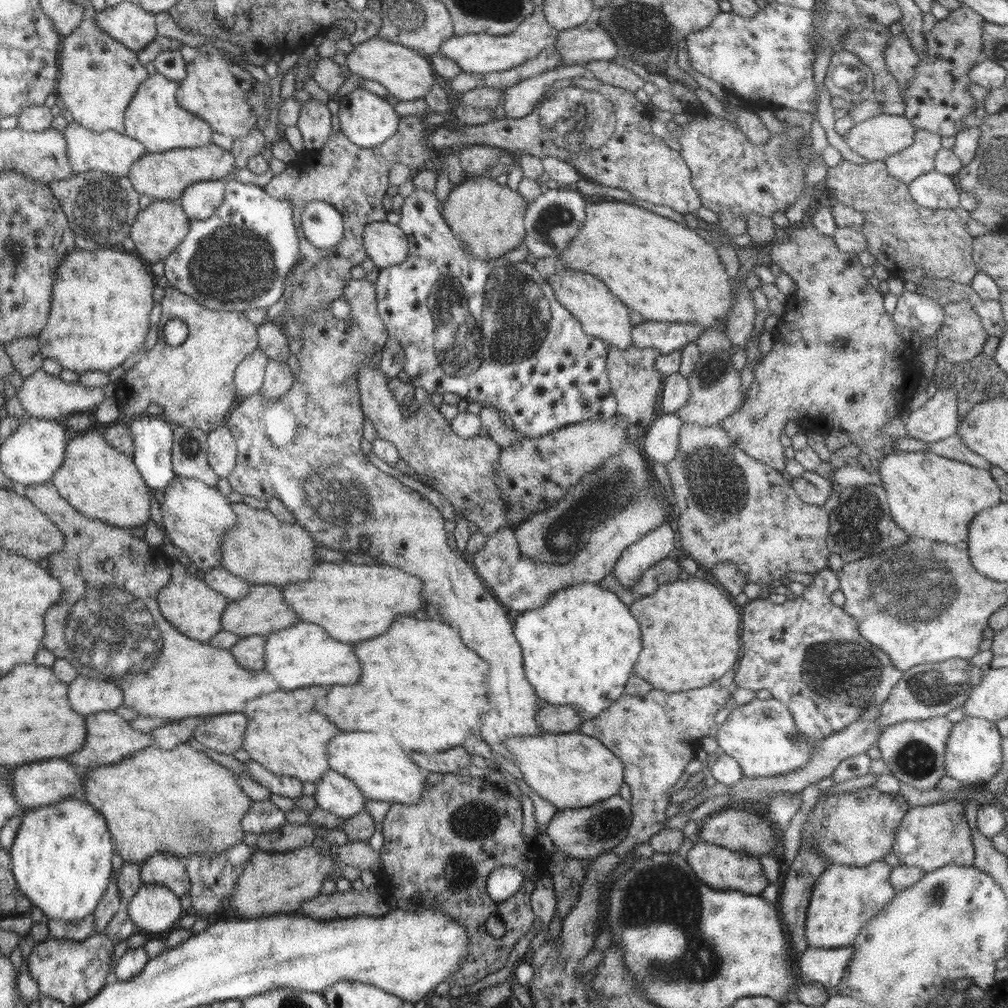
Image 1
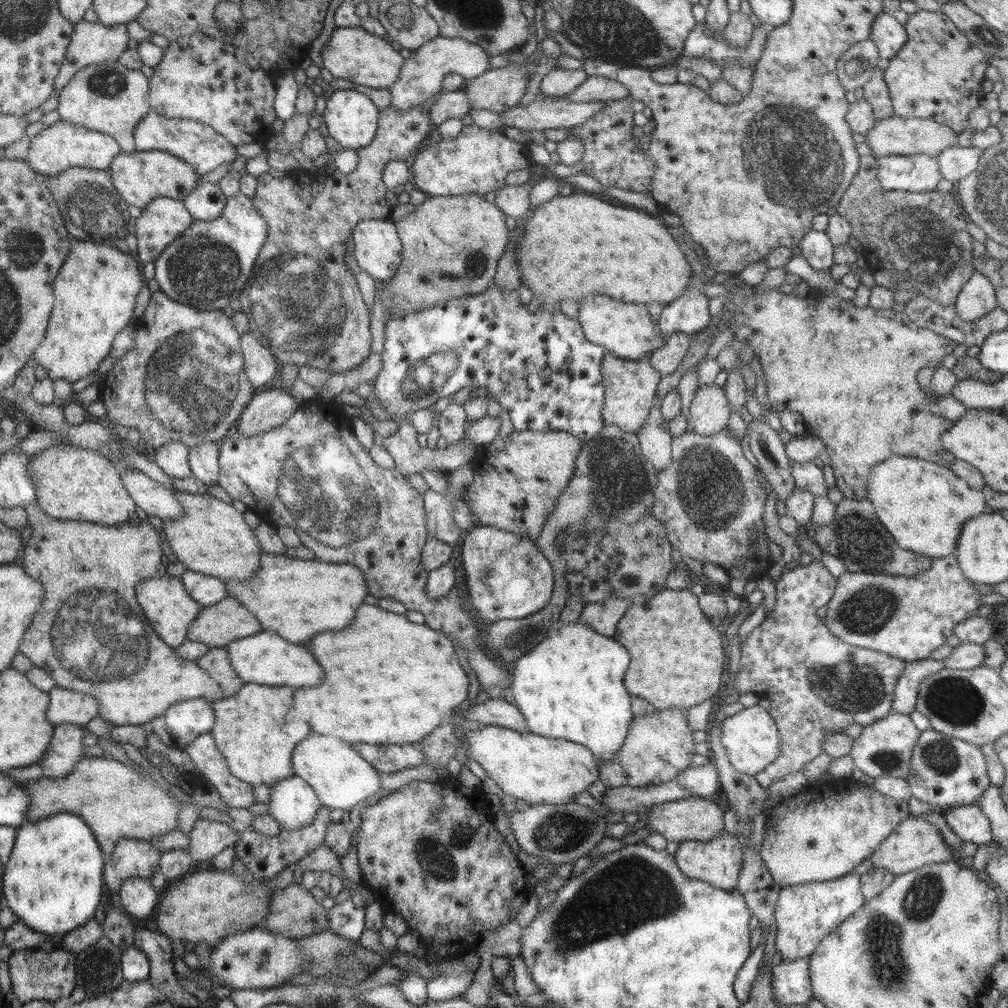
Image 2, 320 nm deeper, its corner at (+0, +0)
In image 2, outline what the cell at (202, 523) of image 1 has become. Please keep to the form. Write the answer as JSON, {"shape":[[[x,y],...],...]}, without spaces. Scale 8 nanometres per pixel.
{"shape":[[[124,468],[121,471],[123,485],[138,508],[146,514],[159,516],[162,520],[174,520],[183,513],[182,505],[176,500],[176,489],[166,488],[136,469]]]}

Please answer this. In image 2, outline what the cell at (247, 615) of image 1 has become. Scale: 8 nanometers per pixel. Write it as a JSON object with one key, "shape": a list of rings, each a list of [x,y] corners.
{"shape":[[[226,596],[220,602],[202,608],[195,622],[188,628],[188,639],[214,649],[227,647],[235,640],[262,631],[260,621],[239,600]]]}

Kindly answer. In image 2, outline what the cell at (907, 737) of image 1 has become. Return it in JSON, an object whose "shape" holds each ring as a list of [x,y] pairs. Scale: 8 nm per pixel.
{"shape":[[[891,712],[882,720],[864,726],[860,736],[853,740],[849,755],[854,761],[855,768],[868,776],[875,778],[888,775],[905,778],[912,760],[912,750],[920,733],[921,731],[912,723],[910,715]]]}

